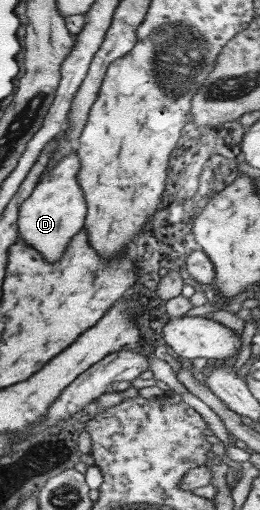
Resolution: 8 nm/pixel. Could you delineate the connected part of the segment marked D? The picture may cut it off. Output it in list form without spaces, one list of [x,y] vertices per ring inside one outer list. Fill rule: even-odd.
[[[69,153],[59,160],[37,181],[29,196],[21,202],[18,210],[18,236],[22,242],[33,247],[42,259],[48,263],[55,262],[60,259],[61,253],[65,250],[65,245],[69,239],[82,227],[84,217],[86,216],[85,198],[83,191],[77,182],[76,176],[79,170],[80,162],[78,156]]]

